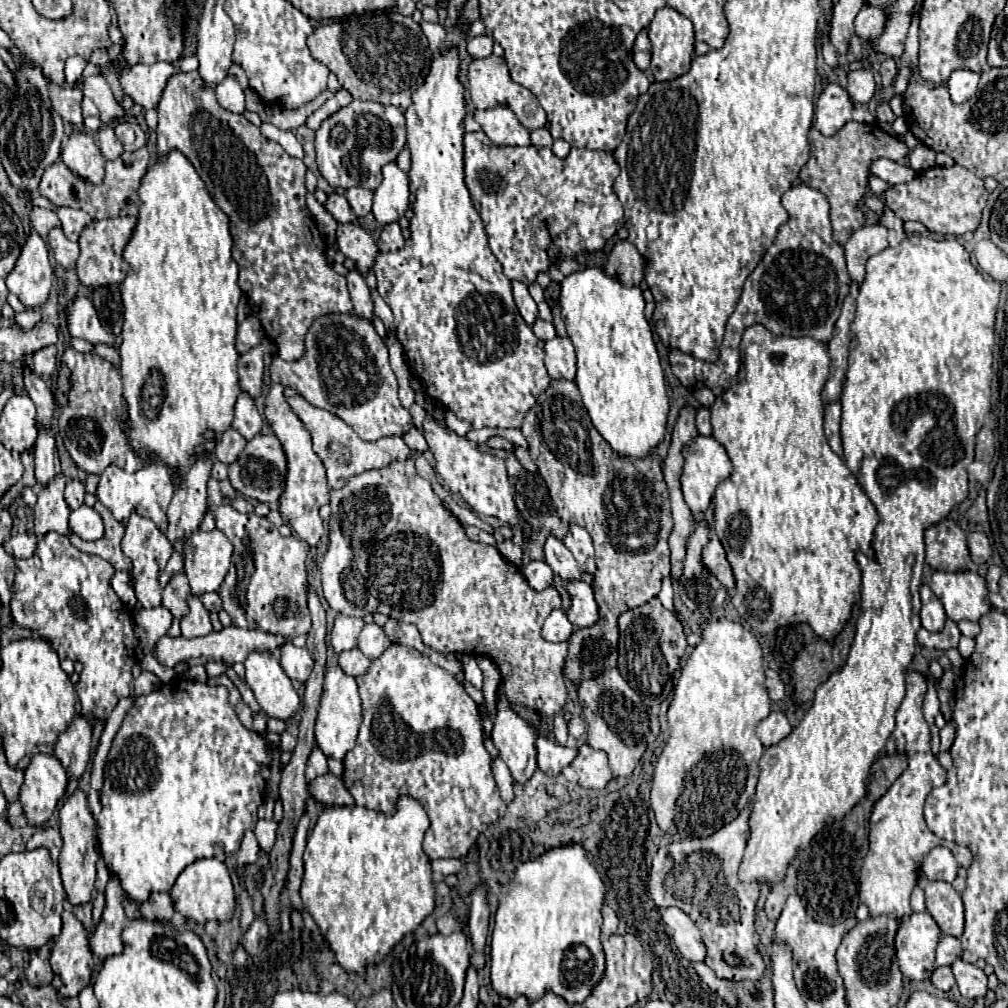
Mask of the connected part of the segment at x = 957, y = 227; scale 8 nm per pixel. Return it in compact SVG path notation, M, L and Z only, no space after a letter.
M963 166L951 168L929 168L919 172L907 184L895 184L885 192L885 206L893 210L897 218L903 222L917 220L925 224L935 234L963 236L965 232L973 232L981 222L981 212L985 208L989 192L983 186L983 180Z

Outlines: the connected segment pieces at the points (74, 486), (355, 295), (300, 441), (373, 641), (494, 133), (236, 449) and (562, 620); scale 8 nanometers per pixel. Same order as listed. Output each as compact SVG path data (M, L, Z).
M67 480L65 486L65 502L71 510L77 510L79 506L83 506L83 498L85 498L85 486L79 480Z
M353 268L347 276L347 286L349 286L349 294L351 294L351 302L353 302L353 310L359 318L365 320L373 320L373 300L371 300L371 290L365 284L363 276Z
M273 384L265 398L265 418L269 426L273 428L275 436L281 440L287 454L287 482L285 482L285 492L279 500L281 516L299 538L303 538L309 546L317 546L323 534L323 520L319 516L319 508L323 504L329 504L329 486L325 482L325 466L321 466L321 460L313 452L311 438L303 422L293 414L289 406L285 406L283 390L285 386Z
M367 624L367 626L361 630L361 634L359 634L359 650L361 650L369 660L379 658L379 656L385 652L387 646L389 646L389 640L387 640L387 636L385 636L385 632L383 632L381 626L377 626L377 624Z
M497 106L491 110L477 110L475 120L481 124L483 132L495 144L507 146L529 146L529 130L517 120L517 116L507 106Z
M233 428L225 430L225 434L221 436L221 440L215 446L215 456L223 462L223 464L233 464L237 460L237 456L243 452L247 440Z
M557 608L553 610L547 620L545 620L545 626L543 626L543 638L549 640L549 642L565 642L573 632L573 624L569 622L567 614Z

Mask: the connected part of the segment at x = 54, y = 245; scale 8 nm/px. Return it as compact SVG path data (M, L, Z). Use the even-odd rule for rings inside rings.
M53 228L49 232L47 240L49 240L49 246L53 250L57 264L63 266L63 268L73 268L77 258L79 258L79 246L75 242L69 242L61 228Z

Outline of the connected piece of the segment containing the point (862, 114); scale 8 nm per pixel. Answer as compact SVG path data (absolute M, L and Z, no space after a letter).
M827 84L815 102L813 126L825 136L833 136L849 120L867 122L867 106L851 104L839 84Z

